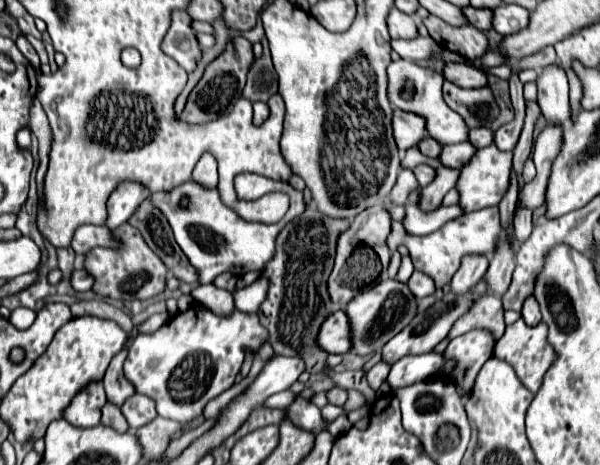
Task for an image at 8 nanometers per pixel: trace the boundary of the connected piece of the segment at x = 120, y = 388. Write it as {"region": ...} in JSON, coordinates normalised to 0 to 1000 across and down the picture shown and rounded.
{"region":[[[215,718],[208,744],[202,748],[202,757],[195,757],[172,809],[172,830],[175,830],[175,847],[178,847],[178,860],[188,865],[188,869],[202,869],[208,865],[208,856],[215,856],[218,847],[225,847],[222,830],[215,830],[215,822],[208,822],[208,809],[202,804],[202,787],[205,787],[205,774],[208,774],[208,761],[212,761],[212,744],[218,740],[222,723]]]}

